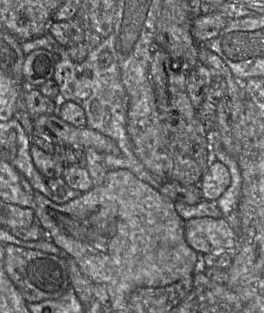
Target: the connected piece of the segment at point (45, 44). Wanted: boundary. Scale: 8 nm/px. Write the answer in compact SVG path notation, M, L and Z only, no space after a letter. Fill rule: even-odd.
M49 32L33 40L20 41L20 46L25 55L37 49L52 52L56 60L53 80L58 85L60 100L78 104L85 112L86 127L100 132L116 142L121 151L120 155L102 154L107 170L126 169L136 174L140 171L147 171L134 155L126 129L128 96L121 82L113 33L107 38L103 38L98 46L90 49L86 59L81 63L72 61L66 47L60 45ZM102 52L110 52L113 57L112 63L106 67L101 66L99 62L99 56Z

